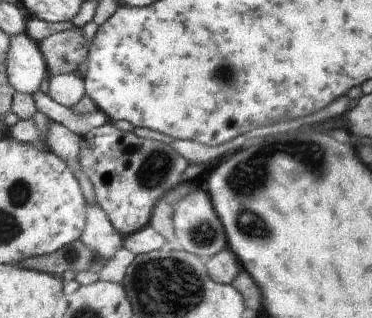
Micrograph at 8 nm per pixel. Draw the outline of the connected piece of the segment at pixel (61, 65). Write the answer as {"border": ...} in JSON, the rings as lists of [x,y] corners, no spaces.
{"border":[[[81,27],[50,34],[37,44],[46,61],[49,76],[78,74],[89,53],[89,46],[83,37]]]}

